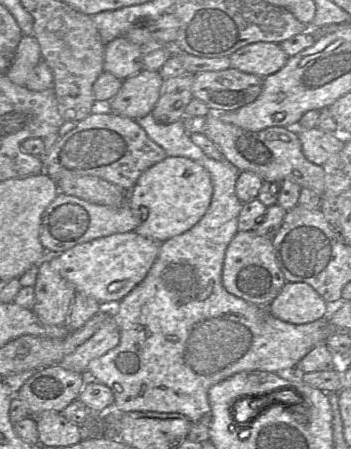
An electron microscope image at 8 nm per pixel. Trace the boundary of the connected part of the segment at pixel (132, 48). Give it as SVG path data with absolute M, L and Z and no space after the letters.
M120 36L106 44L104 51L104 72L120 80L138 74L142 67L142 47Z

